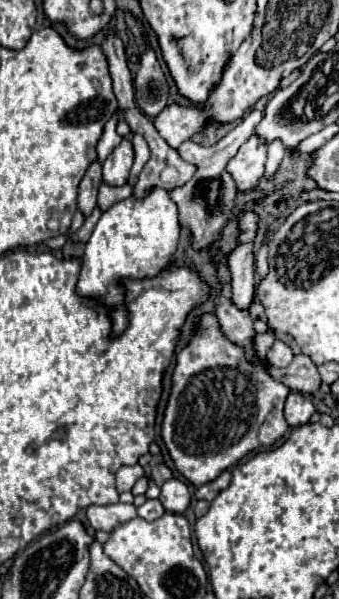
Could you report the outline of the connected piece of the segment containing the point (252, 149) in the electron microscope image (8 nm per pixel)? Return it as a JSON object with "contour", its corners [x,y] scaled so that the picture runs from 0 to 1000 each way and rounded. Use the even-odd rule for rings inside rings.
{"contour":[[[746,225],[711,242],[705,255],[670,272],[670,285],[687,292],[705,322],[723,326],[764,309],[776,295],[782,262],[788,262],[782,239],[770,239],[770,232]]]}

